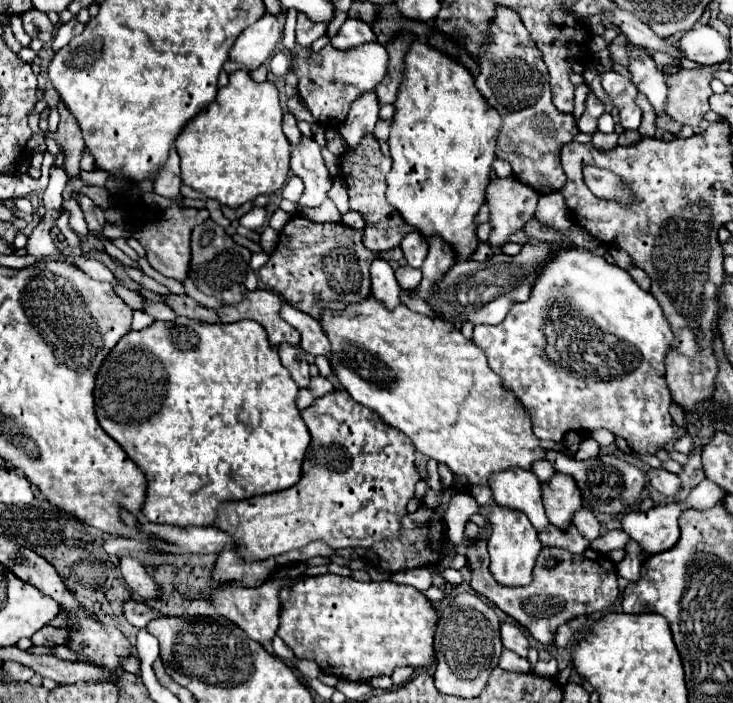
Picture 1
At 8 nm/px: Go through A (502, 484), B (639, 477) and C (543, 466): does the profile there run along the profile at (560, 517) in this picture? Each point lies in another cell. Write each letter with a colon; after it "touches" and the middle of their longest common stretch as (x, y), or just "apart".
A: touches (544, 505)
B: touches (571, 480)
C: touches (551, 479)

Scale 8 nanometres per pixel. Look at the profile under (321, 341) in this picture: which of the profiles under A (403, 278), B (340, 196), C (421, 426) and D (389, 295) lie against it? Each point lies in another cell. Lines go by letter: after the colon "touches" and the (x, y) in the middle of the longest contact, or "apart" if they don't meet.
A: apart
B: apart
C: touches (328, 341)
D: apart

